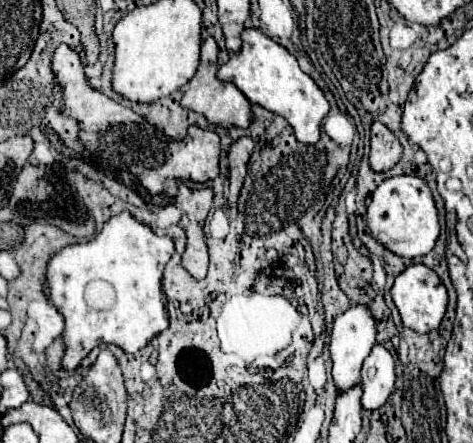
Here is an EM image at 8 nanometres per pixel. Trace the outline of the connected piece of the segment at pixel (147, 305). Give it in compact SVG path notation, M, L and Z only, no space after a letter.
M128 211L110 217L102 231L90 241L68 245L54 253L48 261L48 269L42 277L42 293L46 301L62 313L64 325L64 357L62 369L72 371L78 363L98 345L116 345L126 353L138 353L158 333L168 329L166 295L162 291L164 265L174 255L174 243L170 237L158 237L150 227L136 221Z

